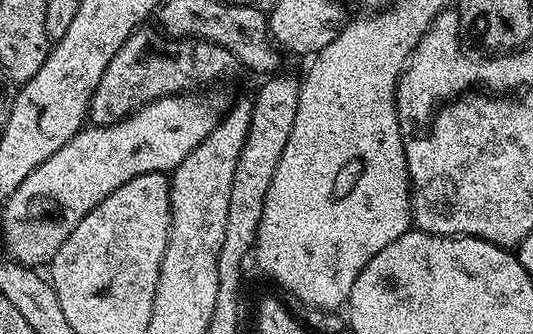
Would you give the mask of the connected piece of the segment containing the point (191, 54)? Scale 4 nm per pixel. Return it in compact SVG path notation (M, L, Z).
M137 29L130 35L125 41L125 45L121 45L121 49L117 49L113 61L109 61L105 73L101 73L101 81L91 98L91 110L89 112L90 122L94 126L108 127L118 123L121 119L127 118L132 111L143 107L146 103L152 103L153 100L166 95L191 93L196 88L206 88L203 87L206 83L211 83L214 79L229 74L233 69L236 70L237 64L233 53L229 53L229 49L225 49L221 45L210 43L208 39L176 39L168 37L158 30L155 30L156 32L143 30L147 29Z

